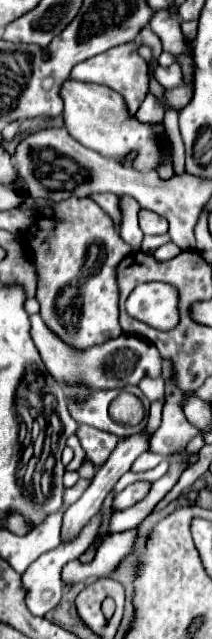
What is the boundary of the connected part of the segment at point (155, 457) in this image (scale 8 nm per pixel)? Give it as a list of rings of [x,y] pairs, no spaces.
[[[147,451],[142,453],[135,460],[132,467],[130,467],[130,471],[134,471],[134,473],[144,473],[144,471],[154,469],[154,467],[156,467],[160,461],[162,461],[162,457],[160,457],[160,455]]]

